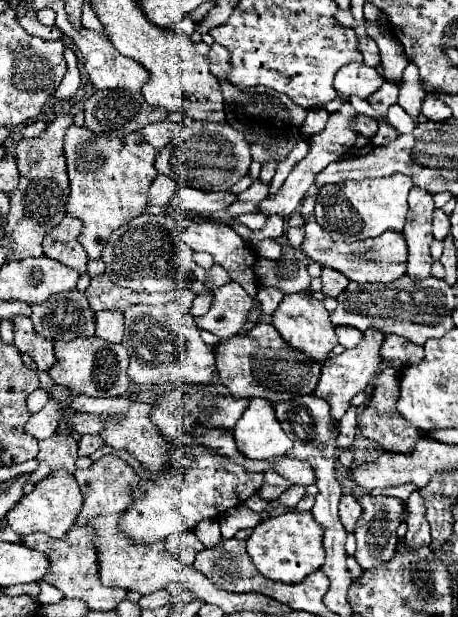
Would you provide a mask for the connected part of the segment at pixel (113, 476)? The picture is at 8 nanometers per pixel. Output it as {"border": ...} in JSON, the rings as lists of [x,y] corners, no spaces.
{"border":[[[110,454],[110,456],[96,460],[86,470],[76,470],[74,476],[76,476],[76,480],[82,488],[82,496],[84,496],[84,506],[82,506],[82,512],[78,514],[78,524],[90,524],[96,528],[100,582],[104,586],[118,586],[118,588],[126,588],[126,590],[136,590],[140,594],[152,594],[152,592],[162,590],[168,584],[180,582],[184,578],[184,574],[182,574],[184,564],[174,560],[168,552],[164,552],[164,542],[154,542],[150,546],[132,544],[116,528],[120,514],[132,502],[130,488],[138,482],[138,476],[128,462]]]}

